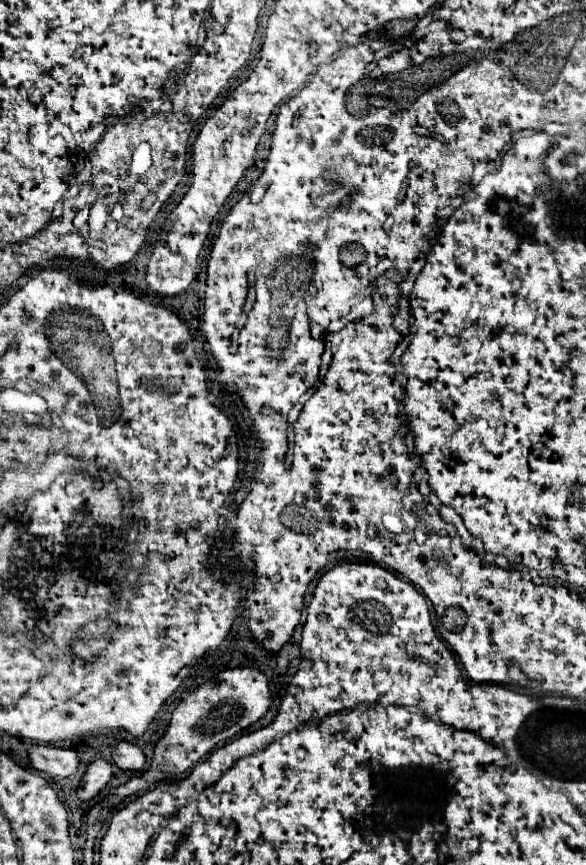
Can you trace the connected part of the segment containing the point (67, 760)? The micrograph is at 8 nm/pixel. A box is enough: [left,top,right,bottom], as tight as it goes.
[29,743,79,777]

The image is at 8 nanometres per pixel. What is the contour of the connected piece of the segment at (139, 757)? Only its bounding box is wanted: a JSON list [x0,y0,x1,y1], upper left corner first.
[111,741,145,771]

